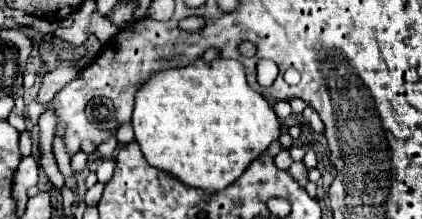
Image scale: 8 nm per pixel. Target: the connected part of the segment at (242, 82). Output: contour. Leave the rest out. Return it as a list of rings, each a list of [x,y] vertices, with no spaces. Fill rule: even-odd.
[[[198,58],[186,66],[168,66],[152,74],[136,92],[132,126],[142,154],[152,166],[178,176],[188,186],[208,192],[232,184],[242,170],[280,136],[280,122],[272,106],[248,86],[244,66],[238,60],[226,58],[212,62]]]

